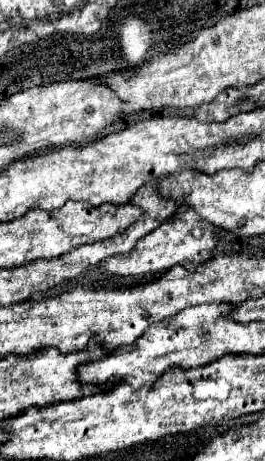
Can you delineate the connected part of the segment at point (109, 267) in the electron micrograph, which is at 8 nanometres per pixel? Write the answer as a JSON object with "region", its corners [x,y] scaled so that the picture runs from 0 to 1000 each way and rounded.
{"region":[[[687,456],[687,473],[664,473],[657,482],[619,482],[566,508],[551,508],[536,521],[513,525],[513,534],[483,551],[423,555],[392,568],[377,568],[362,581],[385,594],[408,599],[543,599],[543,594],[589,594],[642,586],[649,577],[679,573],[694,581],[740,581],[747,573],[777,568],[800,555],[800,538],[823,529],[815,495],[785,482],[770,482],[740,460]]]}

